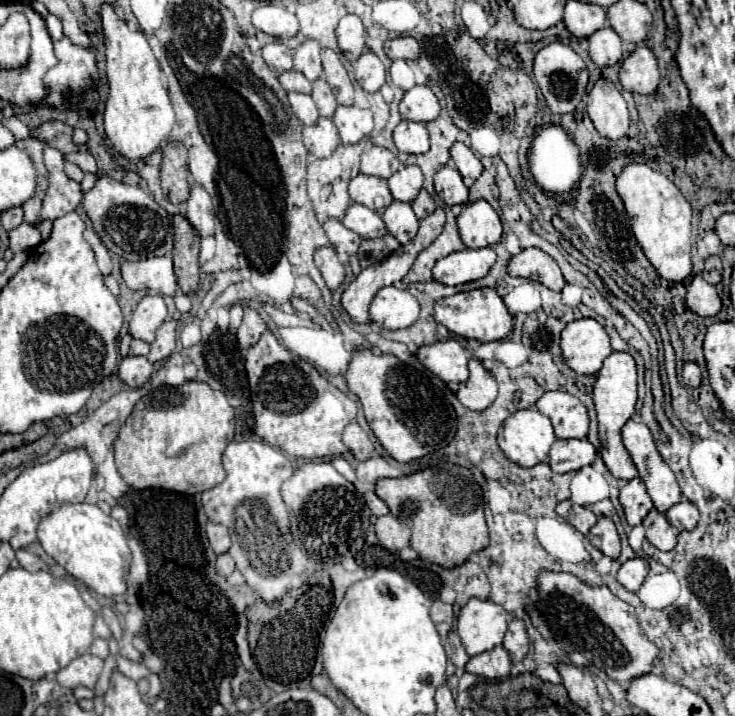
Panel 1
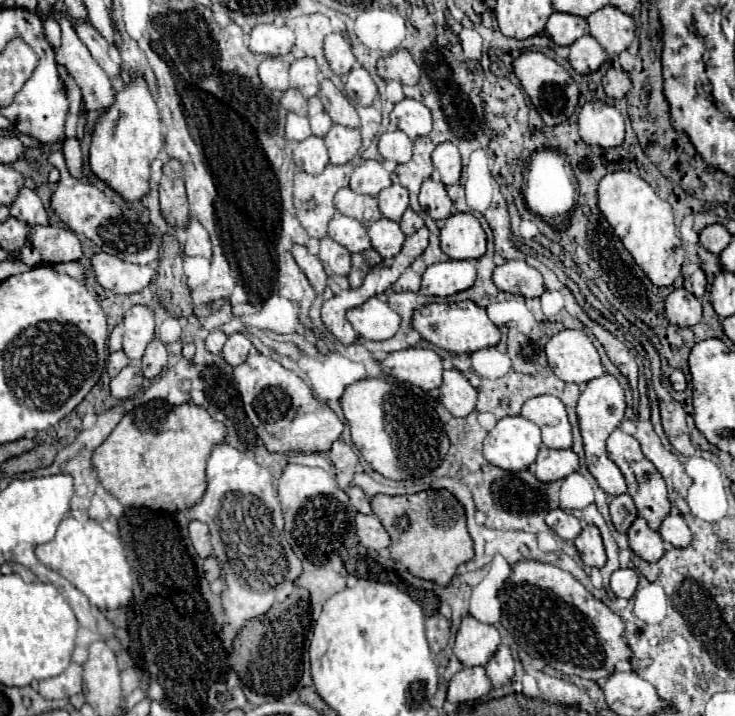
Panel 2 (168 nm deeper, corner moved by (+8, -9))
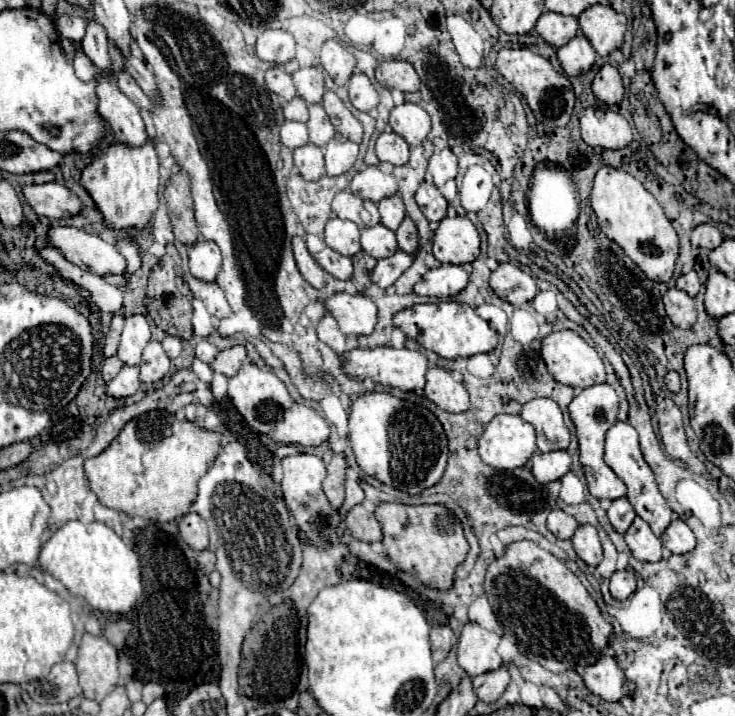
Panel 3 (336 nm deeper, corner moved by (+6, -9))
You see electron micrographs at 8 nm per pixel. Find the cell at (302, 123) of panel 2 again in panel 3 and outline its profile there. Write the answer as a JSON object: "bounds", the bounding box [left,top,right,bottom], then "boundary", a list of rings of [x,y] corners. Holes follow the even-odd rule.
{"bounds":[281,120,309,150],"boundary":[[[287,120],[281,126],[281,144],[285,144],[287,148],[295,150],[295,148],[299,148],[299,146],[303,146],[307,142],[309,142],[309,136],[307,136],[307,126],[305,124]]]}

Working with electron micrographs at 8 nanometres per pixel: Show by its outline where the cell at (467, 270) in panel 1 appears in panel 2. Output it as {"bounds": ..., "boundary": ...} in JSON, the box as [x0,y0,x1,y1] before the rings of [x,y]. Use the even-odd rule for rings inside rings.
{"bounds":[419,260,475,298],"boundary":[[[447,260],[425,270],[419,292],[425,296],[445,298],[471,288],[475,278],[475,260]]]}

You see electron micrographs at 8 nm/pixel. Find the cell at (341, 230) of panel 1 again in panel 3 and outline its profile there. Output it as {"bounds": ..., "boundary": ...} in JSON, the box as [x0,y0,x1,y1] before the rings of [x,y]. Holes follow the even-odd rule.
{"bounds":[315,248,353,280],"boundary":[[[323,248],[321,252],[317,252],[315,256],[315,262],[325,268],[331,276],[339,278],[339,280],[349,280],[351,274],[353,274],[353,264],[351,264],[351,258],[347,256],[341,256],[337,254],[335,250],[331,248]]]}

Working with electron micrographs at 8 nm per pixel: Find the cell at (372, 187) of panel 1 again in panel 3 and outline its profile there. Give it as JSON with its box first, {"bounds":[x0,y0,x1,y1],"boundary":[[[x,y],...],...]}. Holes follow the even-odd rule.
{"bounds":[331,190,379,228],"boundary":[[[349,190],[339,192],[333,202],[331,208],[335,212],[337,218],[341,220],[351,220],[355,222],[359,228],[367,228],[367,226],[375,226],[379,224],[379,212],[377,212],[377,204],[363,200],[355,194],[351,194]]]}

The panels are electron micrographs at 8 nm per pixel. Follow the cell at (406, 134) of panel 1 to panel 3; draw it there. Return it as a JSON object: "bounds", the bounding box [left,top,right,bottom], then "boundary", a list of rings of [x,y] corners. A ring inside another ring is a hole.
{"bounds":[375,132,409,166],"boundary":[[[383,132],[375,142],[375,154],[379,162],[401,166],[409,160],[409,146],[401,136],[395,136],[393,132]]]}

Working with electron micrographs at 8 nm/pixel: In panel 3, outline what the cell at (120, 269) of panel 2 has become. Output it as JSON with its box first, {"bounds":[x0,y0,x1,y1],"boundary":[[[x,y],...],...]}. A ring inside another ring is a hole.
{"bounds":[47,226,127,276],"boundary":[[[49,226],[47,242],[69,262],[97,276],[121,274],[127,266],[123,254],[115,246],[75,226]]]}

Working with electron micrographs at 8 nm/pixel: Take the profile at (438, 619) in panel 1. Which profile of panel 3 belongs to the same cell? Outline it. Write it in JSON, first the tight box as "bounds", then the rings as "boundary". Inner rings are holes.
{"bounds":[431,626,457,662],"boundary":[[[437,626],[431,630],[431,652],[433,652],[433,662],[441,662],[447,658],[449,650],[457,644],[457,636],[449,626]]]}

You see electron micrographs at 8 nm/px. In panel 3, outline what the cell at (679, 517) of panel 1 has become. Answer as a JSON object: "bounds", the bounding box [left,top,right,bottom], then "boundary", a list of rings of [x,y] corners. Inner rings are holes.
{"bounds":[661,518,695,554],"boundary":[[[675,518],[661,536],[661,542],[671,554],[685,554],[695,548],[695,534],[681,518]]]}

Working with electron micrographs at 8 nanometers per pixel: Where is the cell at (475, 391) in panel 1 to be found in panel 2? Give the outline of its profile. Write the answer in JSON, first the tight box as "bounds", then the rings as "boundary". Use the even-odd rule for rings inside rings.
{"bounds":[439,370,477,416],"boundary":[[[445,370],[445,384],[439,388],[441,404],[453,416],[469,416],[477,404],[477,390],[459,370]]]}

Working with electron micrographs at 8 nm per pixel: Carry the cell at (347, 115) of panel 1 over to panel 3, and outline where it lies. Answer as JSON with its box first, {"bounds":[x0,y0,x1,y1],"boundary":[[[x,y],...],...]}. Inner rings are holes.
{"bounds":[323,134,359,176],"boundary":[[[339,134],[331,138],[331,142],[323,148],[325,154],[325,174],[327,176],[341,176],[349,172],[357,160],[359,146]]]}

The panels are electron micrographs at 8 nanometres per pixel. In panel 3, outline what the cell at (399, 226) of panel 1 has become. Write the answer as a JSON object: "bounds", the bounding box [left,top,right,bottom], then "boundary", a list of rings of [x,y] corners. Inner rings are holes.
{"bounds":[361,224,397,260],"boundary":[[[377,224],[361,230],[361,246],[369,256],[379,260],[397,252],[397,238],[393,230],[385,228],[383,224]]]}

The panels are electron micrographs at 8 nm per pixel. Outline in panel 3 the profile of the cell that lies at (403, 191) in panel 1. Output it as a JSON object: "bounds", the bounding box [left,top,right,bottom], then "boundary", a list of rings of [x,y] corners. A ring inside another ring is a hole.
{"bounds":[377,194,405,230],"boundary":[[[395,194],[395,196],[383,198],[377,208],[379,208],[379,214],[381,214],[381,224],[385,224],[391,230],[397,230],[401,220],[405,218],[405,206],[403,206],[401,196]]]}

